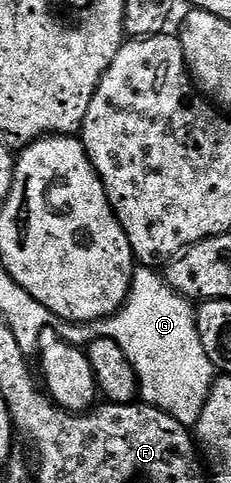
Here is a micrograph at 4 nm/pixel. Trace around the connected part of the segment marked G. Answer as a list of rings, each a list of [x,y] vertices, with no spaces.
[[[141,266],[134,271],[129,297],[118,312],[113,313],[113,341],[121,347],[137,375],[139,396],[146,404],[162,408],[186,426],[196,425],[205,395],[215,379],[213,363],[207,358],[197,333],[197,314],[194,305],[165,281],[160,271]]]

